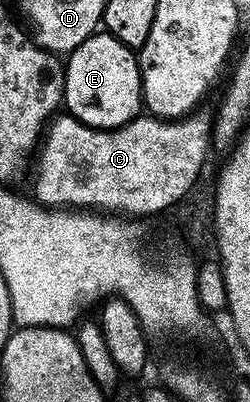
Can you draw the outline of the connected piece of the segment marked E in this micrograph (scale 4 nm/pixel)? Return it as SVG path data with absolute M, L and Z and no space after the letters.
M96 31L92 37L85 39L70 53L65 61L63 75L63 105L66 112L76 117L82 125L94 129L116 129L140 116L143 105L143 76L139 74L139 58L136 50L121 43L113 34Z

